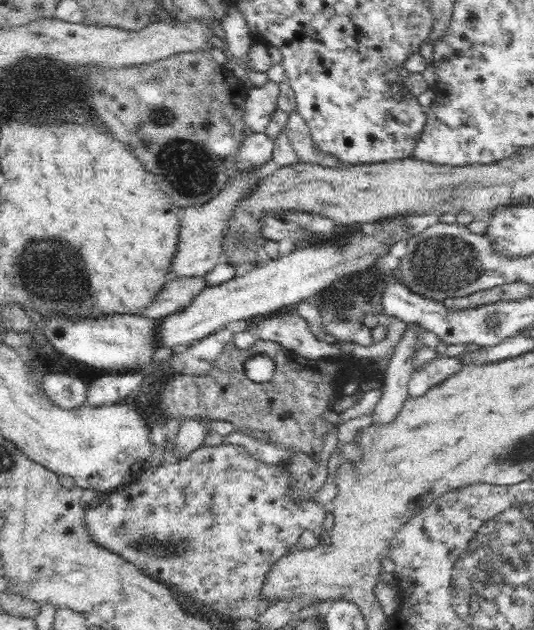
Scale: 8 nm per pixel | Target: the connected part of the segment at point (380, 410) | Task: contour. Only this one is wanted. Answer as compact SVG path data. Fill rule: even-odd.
M409 324L392 357L388 359L383 377L383 394L372 412L372 423L385 425L395 419L408 399L409 378L413 375L413 357L423 347L423 328Z

